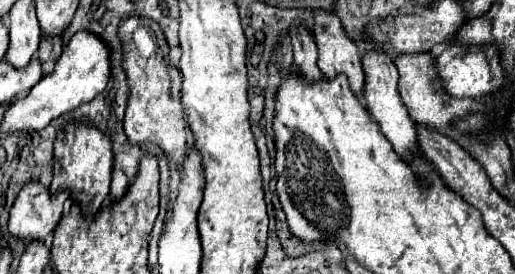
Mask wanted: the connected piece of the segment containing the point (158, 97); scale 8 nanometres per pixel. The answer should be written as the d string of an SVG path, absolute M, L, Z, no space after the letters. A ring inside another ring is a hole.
M124 18L120 24L120 38L126 52L124 70L130 80L130 98L124 116L124 132L130 144L154 142L162 148L164 156L180 168L186 158L188 134L184 110L180 104L182 76L170 64L170 48L154 20L148 18Z

